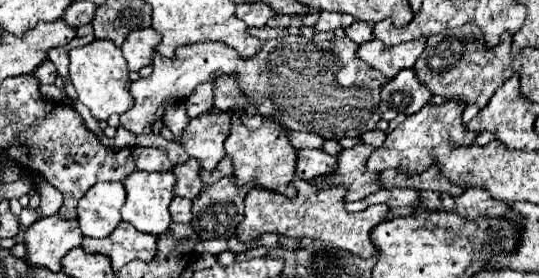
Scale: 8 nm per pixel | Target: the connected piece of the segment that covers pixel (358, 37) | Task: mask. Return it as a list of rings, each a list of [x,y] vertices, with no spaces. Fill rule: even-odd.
[[[353,21],[347,29],[345,29],[345,35],[355,41],[357,45],[359,43],[365,43],[369,39],[373,39],[373,31],[371,31],[371,25],[365,23],[365,21]]]

